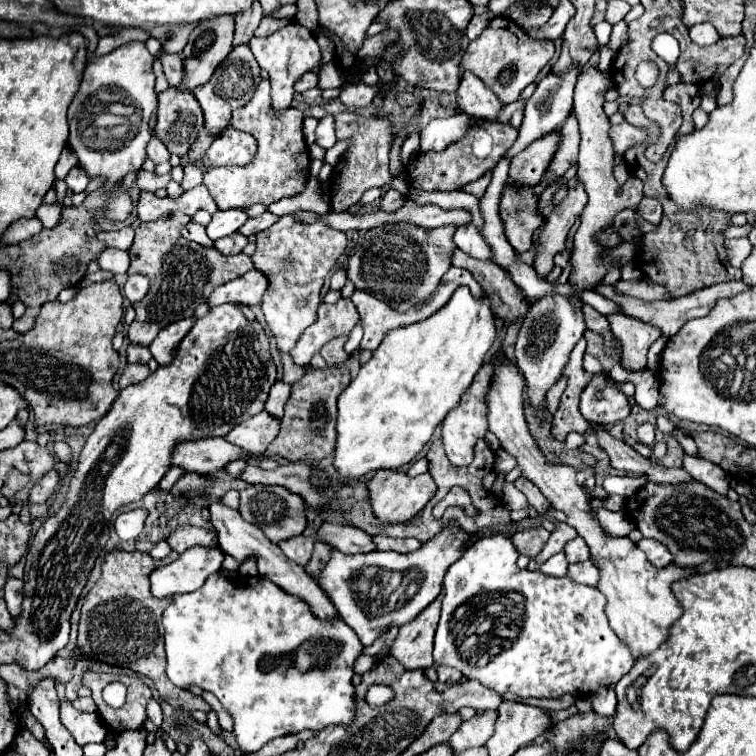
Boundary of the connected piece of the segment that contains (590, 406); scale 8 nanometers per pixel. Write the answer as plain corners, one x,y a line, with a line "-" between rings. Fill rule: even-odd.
595,375
581,395
581,415
591,423
611,425
631,415
629,399
605,383
605,375

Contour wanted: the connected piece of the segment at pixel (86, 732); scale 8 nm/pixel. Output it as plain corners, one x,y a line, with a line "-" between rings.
61,701
61,723
69,729
77,743
101,743
107,729
99,723
95,713
81,713
69,701

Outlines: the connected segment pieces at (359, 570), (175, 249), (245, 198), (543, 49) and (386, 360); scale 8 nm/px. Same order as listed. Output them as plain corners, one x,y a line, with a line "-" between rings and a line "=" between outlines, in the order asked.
451,523
451,525
447,525
447,531
443,531
437,537
433,537
431,541
423,543
423,547
413,553
371,551
371,553
363,553
363,555
347,555
335,547
335,555
331,555
327,567
323,567
323,571
319,573
317,583
333,601
337,613
343,615
343,621
347,625
351,625
355,629
355,633
359,635
361,643
365,647
369,647
389,627
401,627
401,625
413,621
441,593
443,575
445,575
447,567
461,557
459,549
463,547
463,543
469,541
467,537
469,537
467,533
463,533
457,525
=
171,213
151,223
141,223
135,229
135,241
131,245
131,267
129,275
147,275
151,279
149,293
135,303
135,321
129,325
127,339
131,343
149,345
157,333
173,321
191,317
195,309
205,303
211,291
239,275
255,269
251,257
245,253
225,257
215,247
203,247
187,241
181,235
181,213
=
263,79
253,95
253,99
247,103
247,107
241,107
233,111
231,125
235,129
247,131
255,135
259,143
259,151
255,159
245,167
213,167
205,171
203,183
207,185
211,197
219,205
219,209
233,209
233,207
249,207
255,203
271,205
283,197
297,195
305,189
305,183
309,179
309,151
303,137
303,111
299,109
287,109
283,113
273,115
271,113
271,83
269,79
=
495,17
489,21
485,31
475,41
469,43
461,59
461,69
477,75
503,103
513,103
519,99
523,89
537,79
539,71
551,61
553,53
555,53
553,41
531,39
511,19
=
459,287
459,291
455,291
455,295
449,299
447,307
435,311
433,317
391,331
373,351
371,361
361,365
359,375
339,397
339,437
335,449
335,467
339,473
345,477
361,477
369,471
399,469
407,465
425,447
435,427
449,415
449,411
459,407
459,399
467,387
471,387
495,339
497,325
491,301
485,295
475,299
467,287

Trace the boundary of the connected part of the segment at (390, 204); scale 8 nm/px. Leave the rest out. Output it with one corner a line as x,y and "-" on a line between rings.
389,189
389,191
385,191
385,195
381,197
379,207
381,207
381,211
391,213
391,211
397,211
397,209
401,207
401,203
403,203
403,195
401,195
399,191
395,191
395,189

